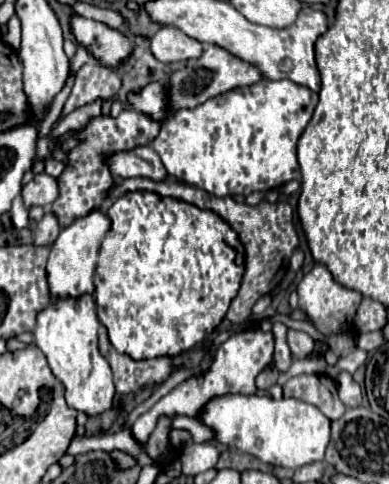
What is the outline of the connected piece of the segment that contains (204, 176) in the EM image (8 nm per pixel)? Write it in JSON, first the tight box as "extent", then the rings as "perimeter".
{"extent":[129,77,317,197],"perimeter":[[[263,77],[255,85],[207,99],[195,109],[177,109],[171,119],[167,119],[169,91],[165,91],[165,85],[149,83],[141,93],[129,95],[129,103],[135,111],[149,115],[153,121],[163,121],[155,137],[155,151],[167,173],[217,197],[247,197],[253,191],[265,193],[293,179],[299,181],[297,141],[317,107],[317,99],[317,93],[289,79],[273,81]]]}

